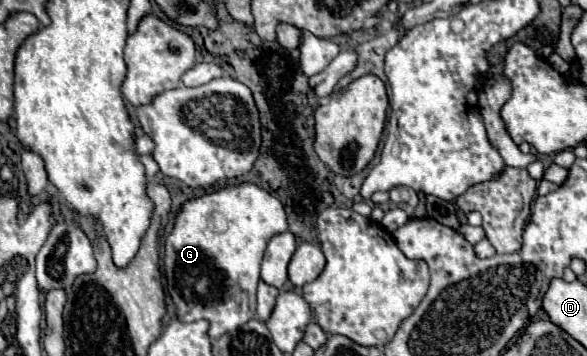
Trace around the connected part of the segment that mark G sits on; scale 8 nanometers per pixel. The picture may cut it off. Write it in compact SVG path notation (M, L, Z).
M255 184L227 186L213 194L187 200L177 216L177 222L165 238L165 290L175 302L175 314L183 322L209 320L209 336L219 338L223 332L233 332L239 324L255 318L259 268L271 236L287 232L287 218L281 202Z

